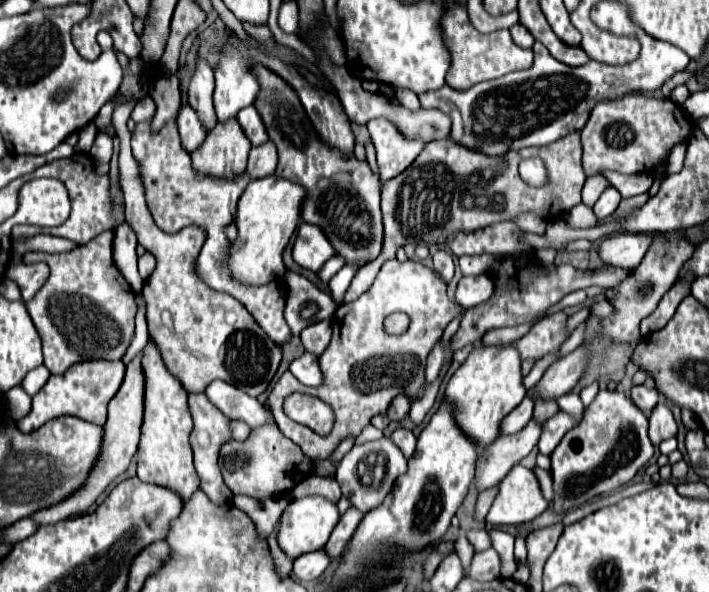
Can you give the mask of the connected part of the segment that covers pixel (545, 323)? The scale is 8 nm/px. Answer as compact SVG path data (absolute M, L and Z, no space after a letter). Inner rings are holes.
M556 312L552 316L540 318L526 336L522 336L520 340L514 342L514 346L520 352L522 360L540 360L542 356L556 352L560 348L560 344L566 340L566 314Z

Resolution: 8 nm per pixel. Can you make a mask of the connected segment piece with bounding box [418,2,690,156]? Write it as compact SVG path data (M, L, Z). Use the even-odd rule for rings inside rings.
M600 2L592 10L592 20L617 35L634 35L642 42L642 54L638 60L622 66L590 60L584 66L572 68L548 54L548 50L534 44L534 66L522 72L510 72L502 78L480 82L470 90L452 90L442 86L440 90L426 90L418 94L422 108L440 108L452 118L450 138L472 150L484 150L484 154L500 156L508 150L522 150L528 146L546 146L574 130L582 130L588 122L590 110L598 102L614 100L630 92L654 92L676 72L686 70L690 58L684 50L646 36L628 18L628 10L616 2Z

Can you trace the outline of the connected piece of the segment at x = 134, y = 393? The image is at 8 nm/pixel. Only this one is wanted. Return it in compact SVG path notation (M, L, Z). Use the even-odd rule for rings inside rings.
M140 354L126 366L126 376L124 382L120 386L120 390L116 392L116 396L112 398L112 402L108 404L108 420L104 424L104 436L102 436L102 446L100 446L100 454L96 458L96 464L92 466L86 482L80 486L80 490L76 490L74 494L70 494L68 498L64 498L62 502L58 502L56 506L44 508L34 512L30 518L38 524L38 526L48 526L48 524L56 524L60 520L66 520L74 514L80 514L84 510L88 510L88 506L92 506L96 502L96 498L108 488L108 484L120 476L122 472L126 472L132 456L138 450L138 440L140 440L140 426L142 426L142 412L144 412L144 402L142 402L142 394L144 394L144 374L142 374L142 366L140 366Z

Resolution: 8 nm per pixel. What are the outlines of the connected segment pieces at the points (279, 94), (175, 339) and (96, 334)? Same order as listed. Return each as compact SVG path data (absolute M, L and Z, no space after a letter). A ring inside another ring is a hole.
M254 64L252 74L256 74L256 80L260 84L254 106L264 120L270 142L274 142L278 150L278 168L274 174L296 182L306 190L300 208L302 222L320 226L336 254L342 256L346 264L364 266L370 260L378 258L384 240L378 176L370 170L366 160L362 162L354 154L346 158L338 148L332 148L330 144L324 144L320 140L304 112L304 106L298 100L298 94L286 80L282 80L262 64ZM294 114L300 114L300 120L296 124Z
M128 106L116 108L112 112L112 124L120 138L120 182L126 198L126 220L138 236L138 244L156 258L156 270L144 280L142 288L150 336L156 340L168 370L188 392L204 392L212 380L220 378L252 396L258 396L276 374L282 350L240 302L224 292L210 290L198 278L194 260L206 238L202 228L190 226L178 234L168 234L156 226L144 200L138 162L130 152L130 132L126 128L130 112L132 108Z
M102 232L98 234L96 238L92 238L88 244L84 246L76 246L74 250L70 252L64 252L64 254L70 254L70 256L60 256L60 254L46 254L46 252L28 252L22 256L22 260L26 264L32 264L32 262L46 262L48 268L50 268L50 276L48 280L44 282L44 286L36 292L36 296L32 300L26 302L26 310L42 338L42 354L44 354L44 366L50 370L50 374L64 374L72 364L78 364L78 362L84 362L84 360L120 360L134 336L134 316L136 316L136 302L134 302L134 292L130 288L130 284L122 278L120 270L114 266L114 260L112 260L112 240L114 240L114 234L112 232Z

